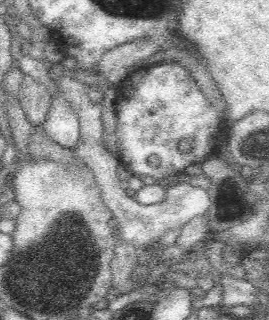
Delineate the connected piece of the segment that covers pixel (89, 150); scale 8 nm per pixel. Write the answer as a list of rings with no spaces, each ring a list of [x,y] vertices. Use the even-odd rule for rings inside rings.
[[[66,70],[64,74],[56,76],[58,80],[58,88],[62,90],[62,94],[66,96],[66,100],[70,102],[70,106],[74,108],[74,112],[80,118],[80,140],[82,144],[74,146],[76,156],[94,172],[96,176],[96,184],[100,186],[102,192],[102,200],[104,204],[110,208],[112,212],[112,220],[116,220],[116,230],[118,230],[118,238],[120,242],[124,242],[126,246],[138,248],[140,252],[150,250],[154,244],[158,244],[168,232],[180,232],[180,228],[184,228],[184,224],[188,224],[192,218],[202,216],[210,210],[212,200],[210,194],[204,188],[192,186],[188,182],[178,182],[174,186],[170,186],[166,190],[166,196],[162,202],[158,204],[140,204],[134,198],[126,196],[126,190],[120,186],[120,176],[118,176],[118,164],[122,164],[122,160],[118,156],[114,156],[106,146],[104,146],[104,124],[102,124],[102,108],[100,104],[94,104],[90,94],[88,94],[88,82],[84,80],[82,74],[70,72]]]

